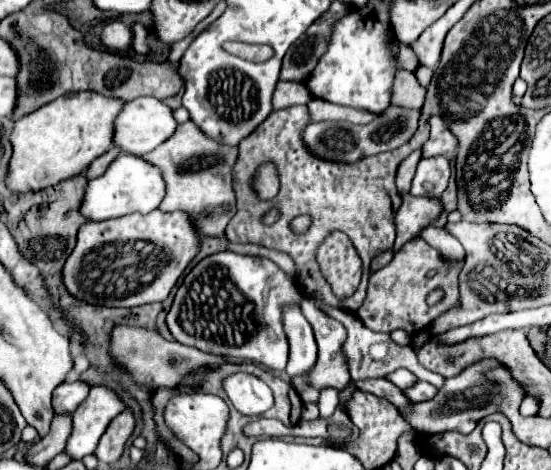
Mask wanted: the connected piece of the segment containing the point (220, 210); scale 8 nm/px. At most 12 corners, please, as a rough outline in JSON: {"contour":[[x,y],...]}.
{"contour":[[192,122],[140,156],[166,182],[158,210],[182,210],[200,238],[226,238],[232,166]]}

